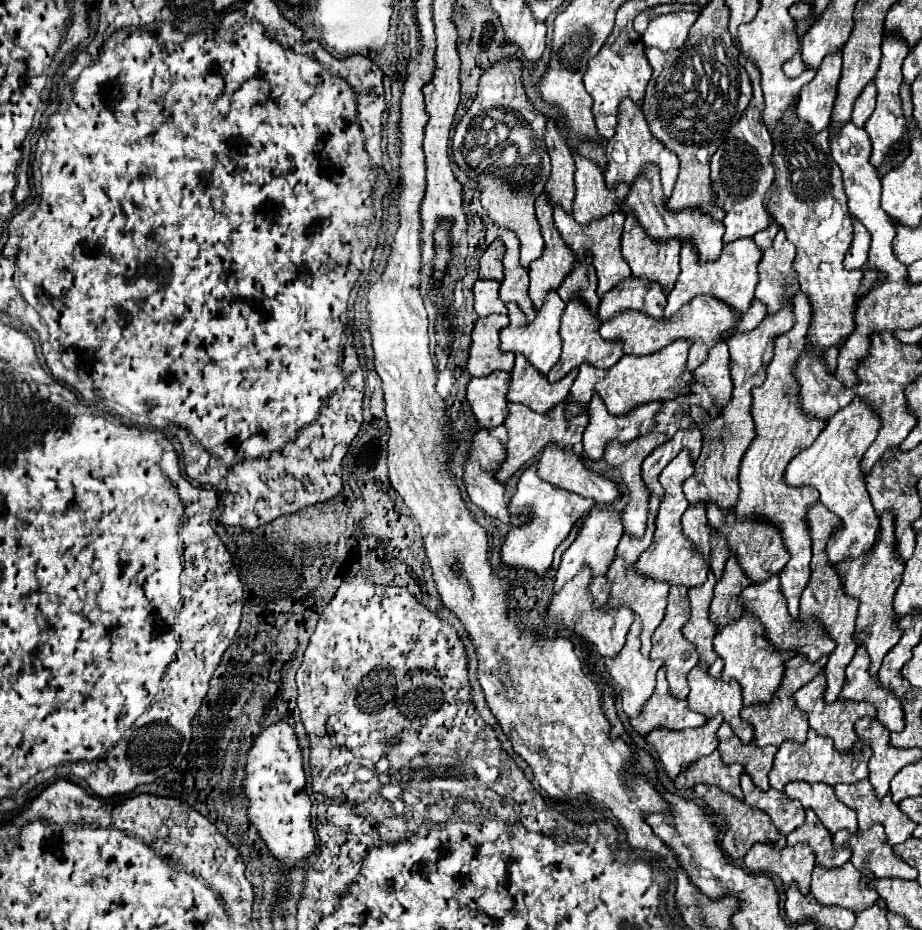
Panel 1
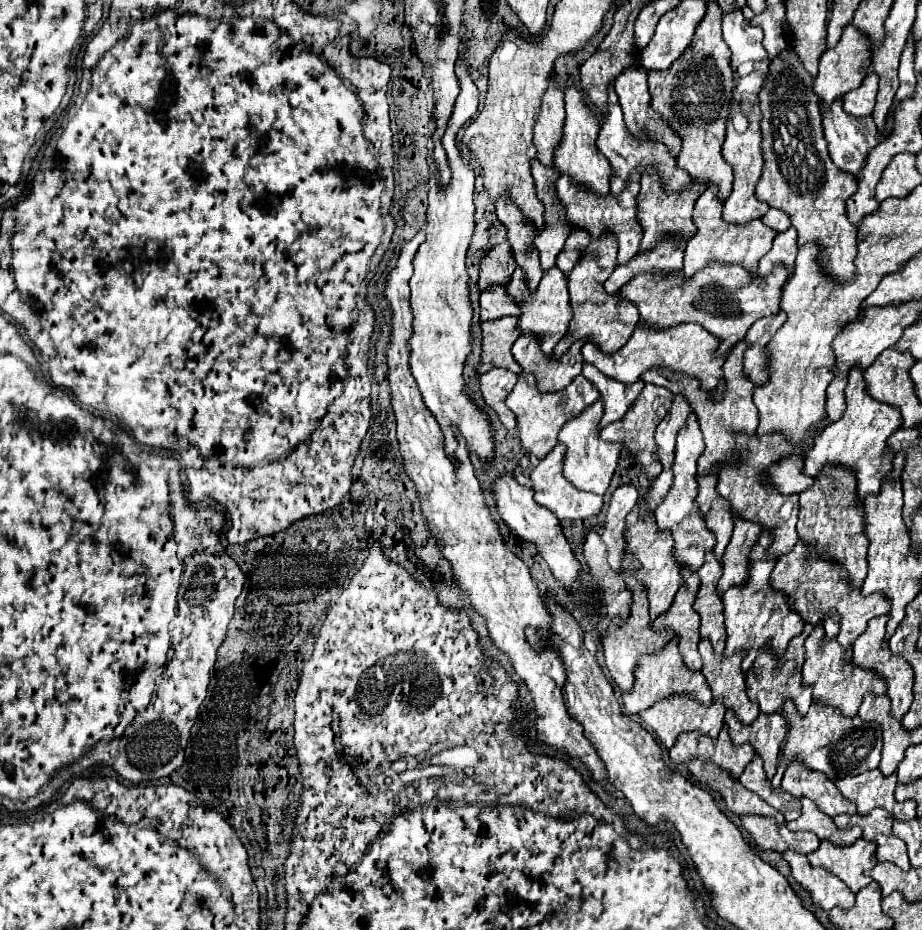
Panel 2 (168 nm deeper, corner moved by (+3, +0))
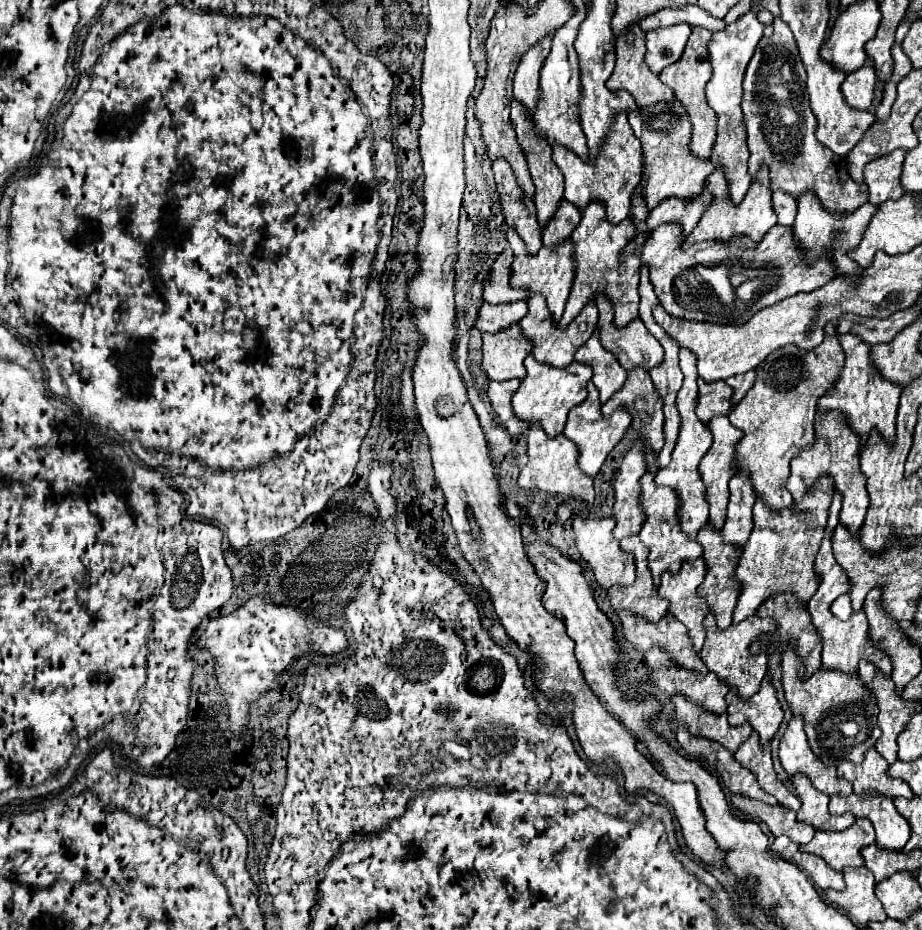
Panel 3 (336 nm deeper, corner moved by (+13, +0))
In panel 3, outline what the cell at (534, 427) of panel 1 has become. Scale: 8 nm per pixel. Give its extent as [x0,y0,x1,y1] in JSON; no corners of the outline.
[512,355,592,437]

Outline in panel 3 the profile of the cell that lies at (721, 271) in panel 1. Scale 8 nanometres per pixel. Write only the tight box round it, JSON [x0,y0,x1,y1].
[684,167,776,247]

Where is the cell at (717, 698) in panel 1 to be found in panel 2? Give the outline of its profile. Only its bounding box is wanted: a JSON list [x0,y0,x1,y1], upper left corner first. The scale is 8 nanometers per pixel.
[698,639,760,725]

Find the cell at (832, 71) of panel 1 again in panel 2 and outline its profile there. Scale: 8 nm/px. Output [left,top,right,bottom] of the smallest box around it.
[812,25,870,111]

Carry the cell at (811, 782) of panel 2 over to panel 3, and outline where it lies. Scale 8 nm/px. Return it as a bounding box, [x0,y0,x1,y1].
[780,715,852,795]

